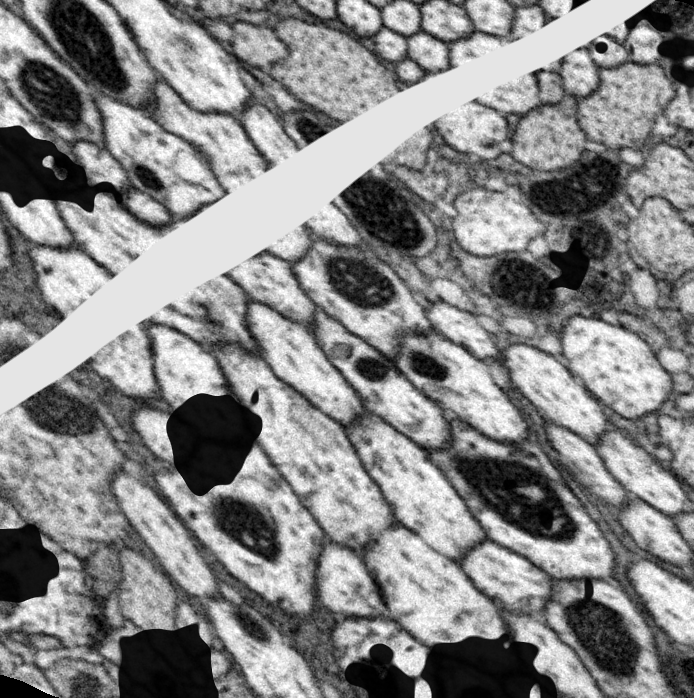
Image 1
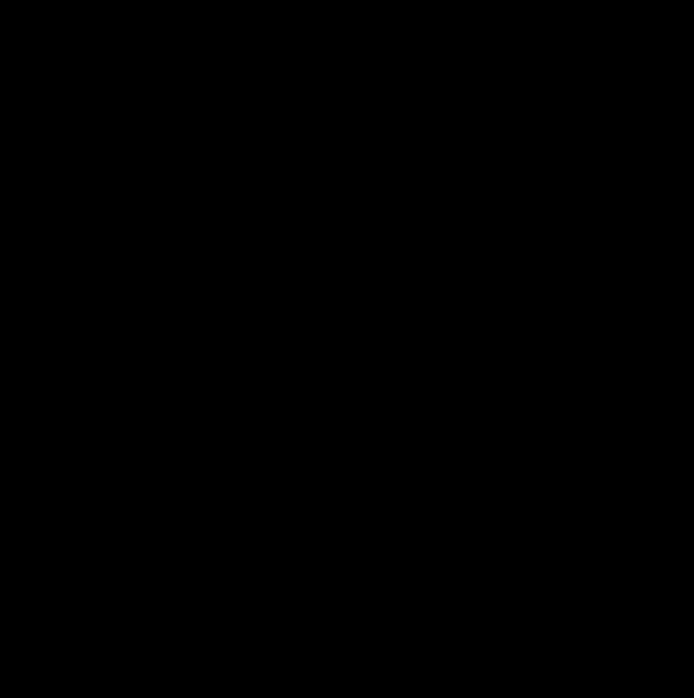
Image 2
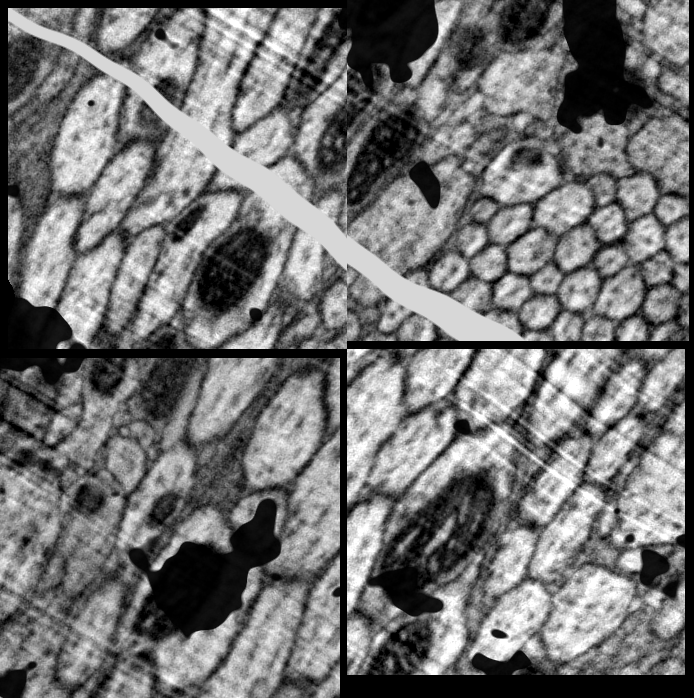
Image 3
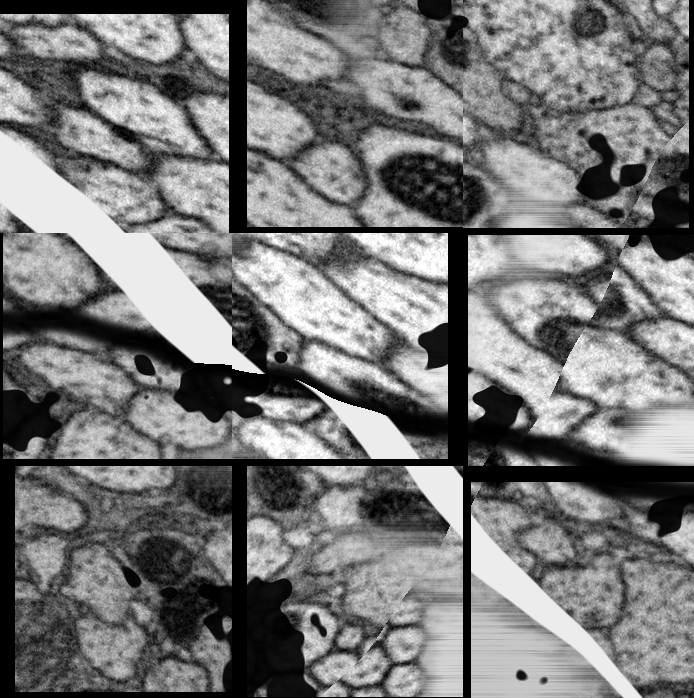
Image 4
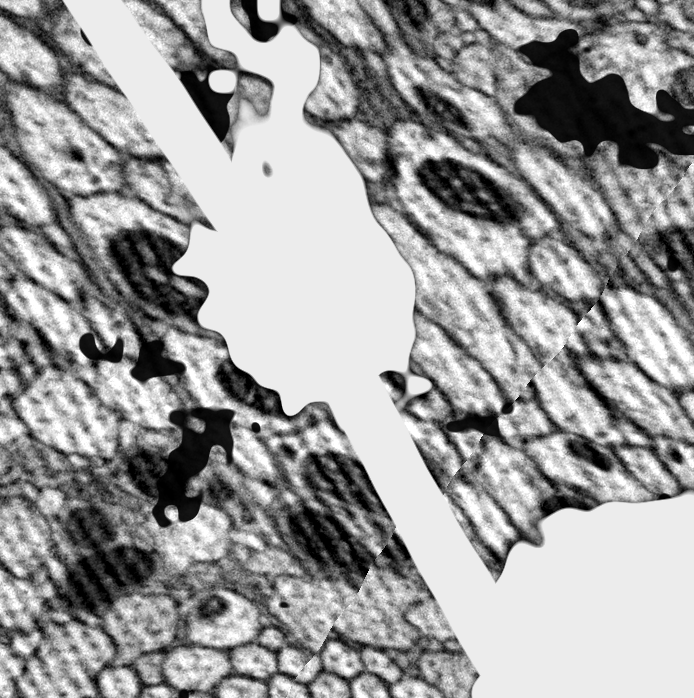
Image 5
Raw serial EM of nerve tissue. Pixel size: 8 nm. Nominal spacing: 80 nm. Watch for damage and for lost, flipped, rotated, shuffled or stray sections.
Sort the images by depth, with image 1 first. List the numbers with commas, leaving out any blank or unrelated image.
1, 5, 3, 4

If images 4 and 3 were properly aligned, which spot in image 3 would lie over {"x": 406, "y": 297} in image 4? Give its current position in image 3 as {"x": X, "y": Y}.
{"x": 239, "y": 676}

